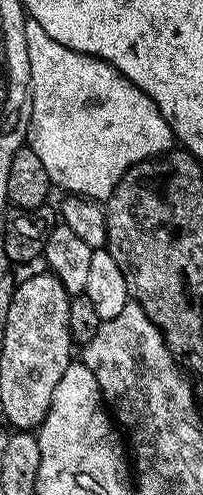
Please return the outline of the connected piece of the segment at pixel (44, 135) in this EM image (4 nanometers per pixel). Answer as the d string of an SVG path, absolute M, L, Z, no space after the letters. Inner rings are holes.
M27 20L24 39L28 43L30 64L30 132L28 148L40 155L48 170L51 186L58 185L70 195L88 197L91 201L105 203L112 195L116 183L123 175L142 161L157 159L173 150L176 133L166 114L153 101L151 94L141 84L129 81L113 69L109 60L89 57L87 53L72 51L64 43L56 43L40 23Z

